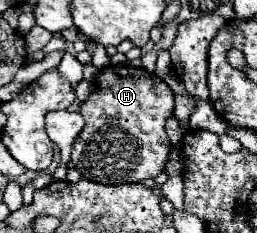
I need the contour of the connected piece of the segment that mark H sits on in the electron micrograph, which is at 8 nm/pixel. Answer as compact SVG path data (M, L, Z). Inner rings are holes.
M108 65L96 73L96 89L80 103L86 125L72 143L70 165L94 183L140 183L158 177L170 155L166 121L174 109L170 87L146 69Z

